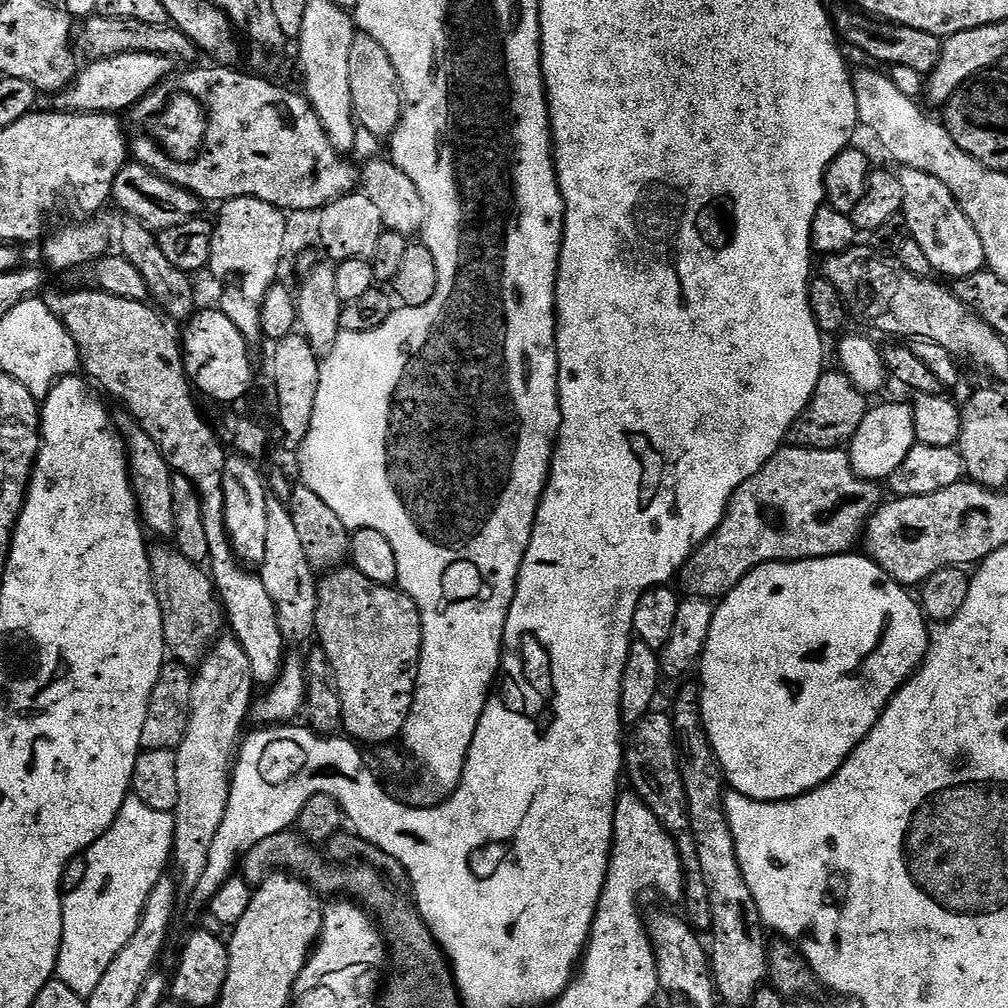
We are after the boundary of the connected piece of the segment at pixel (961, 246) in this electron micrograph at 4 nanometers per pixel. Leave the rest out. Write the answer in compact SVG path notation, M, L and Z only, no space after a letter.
M904 168L899 178L904 199L902 214L906 218L908 235L918 242L918 246L922 246L933 273L941 272L947 278L961 280L975 272L985 271L986 250L982 250L982 238L978 238L974 222L966 218L954 194L950 194L950 186L934 178L934 174L922 174L922 170L913 168Z

